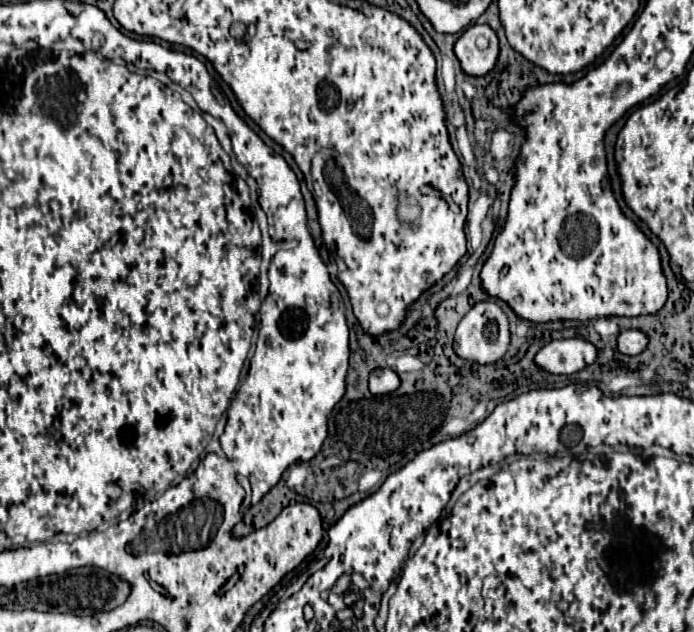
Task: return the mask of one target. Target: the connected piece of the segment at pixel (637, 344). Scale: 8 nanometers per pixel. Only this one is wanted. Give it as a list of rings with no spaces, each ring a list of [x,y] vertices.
[[[627,329],[619,335],[619,351],[625,355],[639,355],[649,343],[649,337],[639,329]]]

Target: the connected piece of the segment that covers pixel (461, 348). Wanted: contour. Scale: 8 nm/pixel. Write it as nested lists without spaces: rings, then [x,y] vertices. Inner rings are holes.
[[[493,301],[475,303],[457,327],[453,343],[455,353],[463,359],[471,359],[477,363],[495,363],[505,355],[507,347],[509,347],[509,319],[503,313],[503,309]]]

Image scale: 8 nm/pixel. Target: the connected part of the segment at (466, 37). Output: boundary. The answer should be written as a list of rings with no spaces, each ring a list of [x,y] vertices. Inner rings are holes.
[[[471,25],[455,43],[455,55],[461,61],[461,67],[467,75],[487,75],[499,59],[499,39],[489,25]],[[479,39],[485,39],[487,45],[481,47]]]

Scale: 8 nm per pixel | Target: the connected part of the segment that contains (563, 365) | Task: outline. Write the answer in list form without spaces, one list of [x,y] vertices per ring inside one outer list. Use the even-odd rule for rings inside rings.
[[[581,337],[551,341],[535,355],[535,363],[541,369],[555,375],[577,373],[583,367],[593,365],[595,359],[597,359],[597,347]]]

